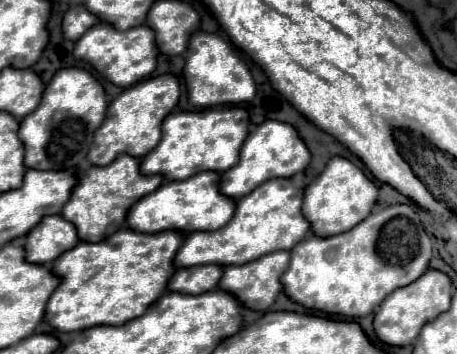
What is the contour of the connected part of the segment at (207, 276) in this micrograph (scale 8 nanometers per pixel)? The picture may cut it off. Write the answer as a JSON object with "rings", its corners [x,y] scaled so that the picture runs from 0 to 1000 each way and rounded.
{"rings":[[[457,743],[457,749],[431,749],[431,754],[396,754],[383,766],[379,788],[370,794],[374,822],[396,822],[414,833],[449,828],[475,816],[484,794],[484,749]]]}

